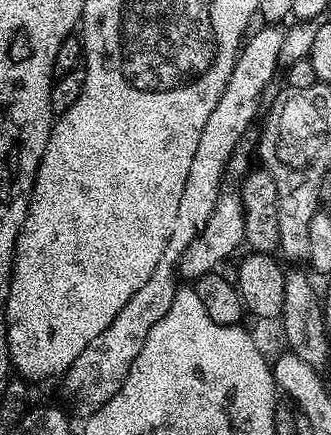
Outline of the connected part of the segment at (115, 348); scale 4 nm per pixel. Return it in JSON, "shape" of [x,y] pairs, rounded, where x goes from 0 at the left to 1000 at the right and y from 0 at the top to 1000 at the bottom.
{"shape":[[[822,53],[795,62],[801,67],[779,69],[773,78],[764,74],[725,106],[707,163],[695,163],[695,182],[683,182],[683,209],[671,209],[659,246],[634,255],[634,274],[610,301],[610,320],[598,320],[598,347],[586,347],[586,375],[574,375],[574,402],[562,402],[562,430],[550,430],[550,457],[538,457],[538,503],[526,503],[526,531],[465,614],[462,630],[393,683],[378,706],[356,715],[329,752],[224,825],[193,862],[190,876],[196,874],[208,908],[224,917],[233,940],[254,945],[260,954],[290,947],[366,897],[405,825],[438,793],[441,770],[477,733],[498,729],[514,699],[538,678],[532,646],[538,648],[547,586],[577,554],[601,543],[628,497],[647,485],[671,441],[665,423],[689,398],[689,375],[728,340],[725,322],[734,320],[749,285],[770,274],[773,257],[776,269],[789,257],[785,221],[819,191],[846,145],[861,69]]]}

